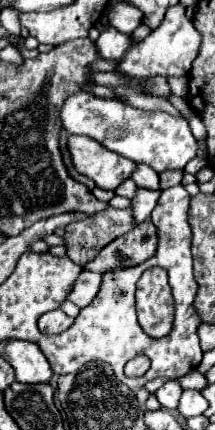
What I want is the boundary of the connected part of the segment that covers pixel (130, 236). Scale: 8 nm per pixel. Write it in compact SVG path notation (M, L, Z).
M146 219L126 235L114 239L104 249L100 249L96 257L84 265L84 269L104 273L106 269L122 269L138 265L154 257L156 247L158 247L158 229L150 219Z

